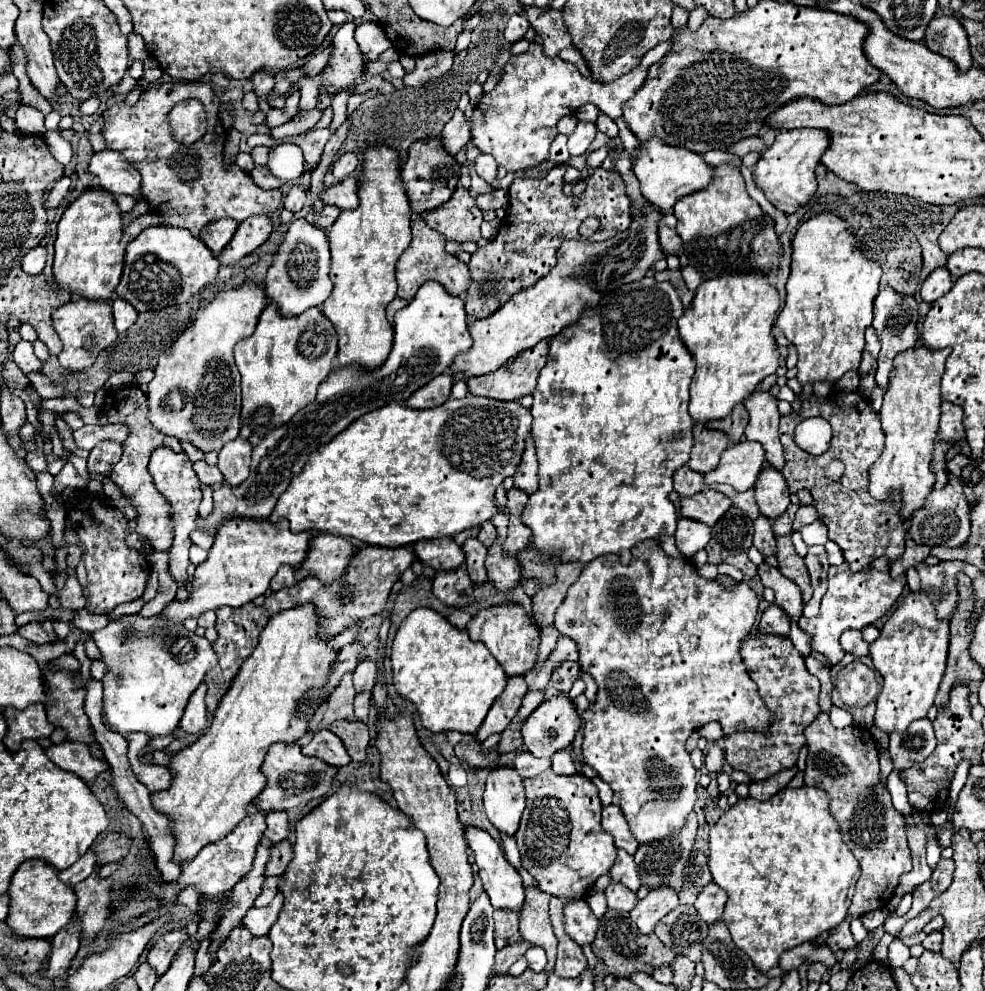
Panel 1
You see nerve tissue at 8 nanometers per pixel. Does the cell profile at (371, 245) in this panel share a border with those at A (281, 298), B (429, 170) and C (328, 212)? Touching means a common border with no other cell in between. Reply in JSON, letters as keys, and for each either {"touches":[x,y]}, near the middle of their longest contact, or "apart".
{"A":{"touches":[329,268]},"B":{"touches":[405,192]},"C":{"touches":[336,220]}}

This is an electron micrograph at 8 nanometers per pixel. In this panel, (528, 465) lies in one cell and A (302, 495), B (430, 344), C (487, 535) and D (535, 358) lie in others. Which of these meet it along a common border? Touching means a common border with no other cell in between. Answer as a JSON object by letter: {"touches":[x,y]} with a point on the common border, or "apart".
{"A":{"touches":[522,455]},"B":"apart","C":"apart","D":"apart"}

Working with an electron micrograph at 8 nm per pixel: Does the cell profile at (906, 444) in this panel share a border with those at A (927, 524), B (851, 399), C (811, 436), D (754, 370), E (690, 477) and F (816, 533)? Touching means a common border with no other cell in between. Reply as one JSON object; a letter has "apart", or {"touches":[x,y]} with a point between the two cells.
{"A":{"touches":[920,506]},"B":{"touches":[876,460]},"C":"apart","D":"apart","E":"apart","F":"apart"}

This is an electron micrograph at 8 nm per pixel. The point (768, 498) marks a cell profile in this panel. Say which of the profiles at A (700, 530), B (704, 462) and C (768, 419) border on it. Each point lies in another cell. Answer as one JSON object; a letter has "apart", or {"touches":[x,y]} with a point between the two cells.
{"A":"apart","B":"apart","C":{"touches":[774,468]}}

